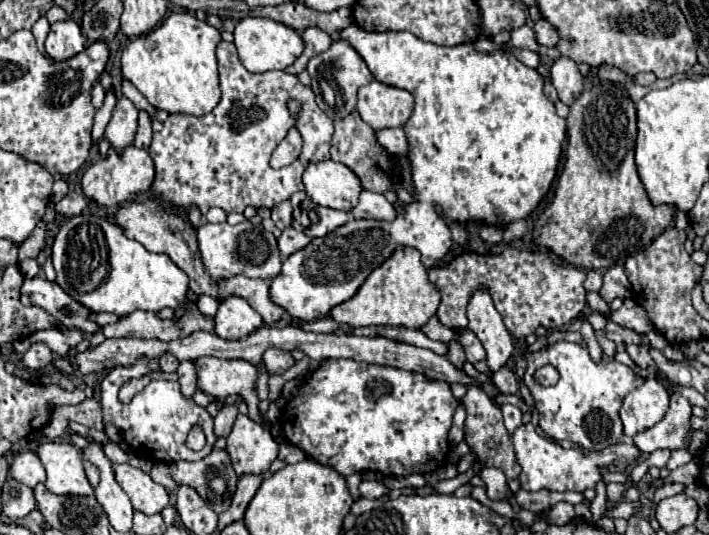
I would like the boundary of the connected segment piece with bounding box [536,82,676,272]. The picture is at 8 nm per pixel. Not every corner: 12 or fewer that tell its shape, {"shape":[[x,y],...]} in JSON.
{"shape":[[592,82],[538,244],[584,270],[672,224],[636,164],[636,104]]}

